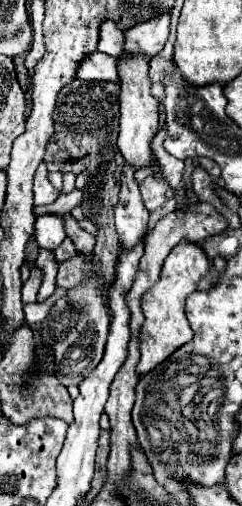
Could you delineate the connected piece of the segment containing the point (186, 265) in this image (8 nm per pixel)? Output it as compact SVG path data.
M189 241L179 243L169 257L163 263L159 281L143 295L141 299L141 311L145 315L141 335L139 335L139 363L137 363L137 375L143 377L151 373L151 369L159 363L163 363L173 351L183 347L193 339L193 331L189 327L189 321L185 317L185 299L197 289L199 279L209 271L209 259L205 251Z

